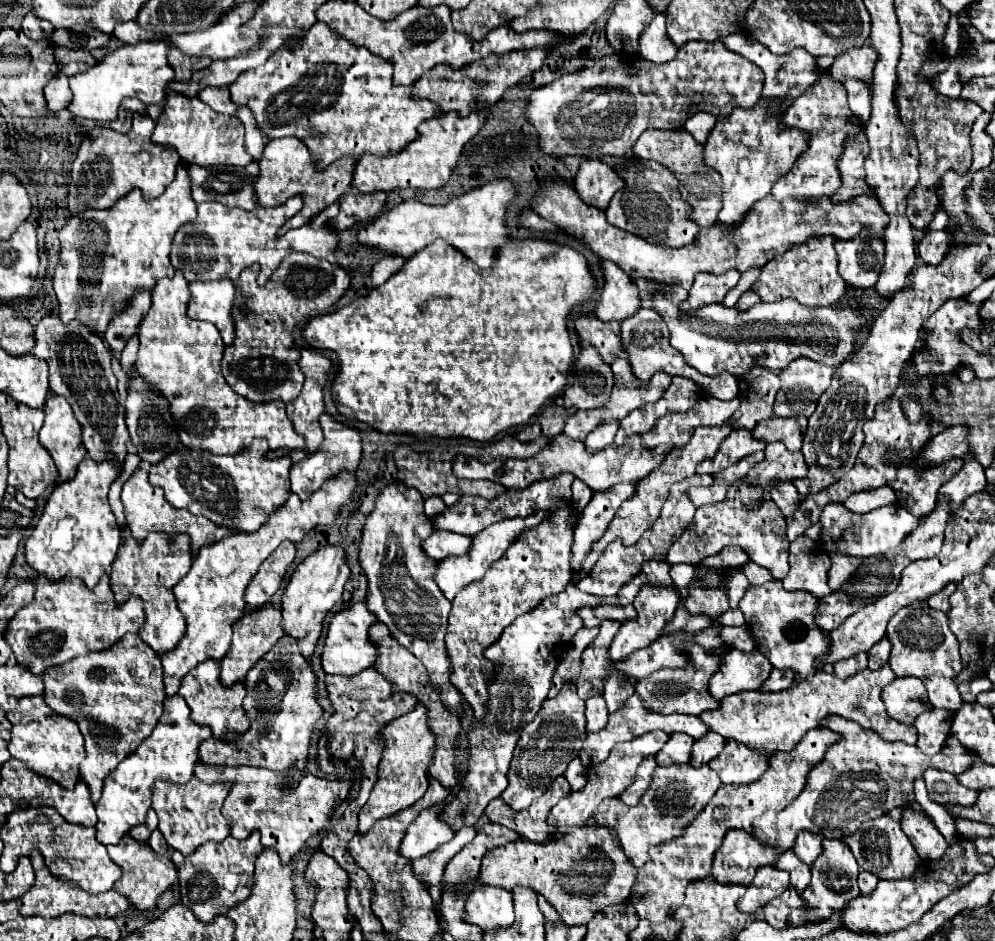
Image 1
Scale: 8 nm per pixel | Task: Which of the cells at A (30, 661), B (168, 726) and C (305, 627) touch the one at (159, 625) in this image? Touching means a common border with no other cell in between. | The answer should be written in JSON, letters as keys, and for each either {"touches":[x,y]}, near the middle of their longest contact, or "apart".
{"A":{"touches":[111,591]},"B":"apart","C":"apart"}

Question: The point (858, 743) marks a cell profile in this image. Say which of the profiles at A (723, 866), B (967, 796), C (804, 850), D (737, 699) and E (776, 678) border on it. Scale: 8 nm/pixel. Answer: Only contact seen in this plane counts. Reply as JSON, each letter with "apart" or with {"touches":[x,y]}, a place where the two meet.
{"A":{"touches":[762,843]},"B":{"touches":[938,769]},"C":{"touches":[807,831]},"D":{"touches":[865,728]},"E":"apart"}

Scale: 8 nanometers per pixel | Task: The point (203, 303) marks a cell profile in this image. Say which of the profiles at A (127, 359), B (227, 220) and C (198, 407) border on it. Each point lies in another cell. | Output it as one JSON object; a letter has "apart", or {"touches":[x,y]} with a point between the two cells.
{"A":"apart","B":{"touches":[212,280]},"C":{"touches":[200,320]}}

